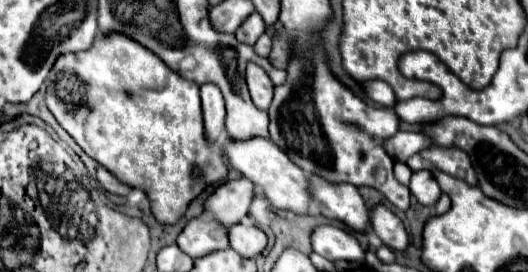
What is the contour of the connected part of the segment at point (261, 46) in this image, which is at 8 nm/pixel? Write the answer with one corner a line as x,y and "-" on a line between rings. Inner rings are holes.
262,34
260,40
254,44
254,52
256,52
258,56
262,56
262,58
268,58
270,50
272,50
272,40
270,40
268,34

